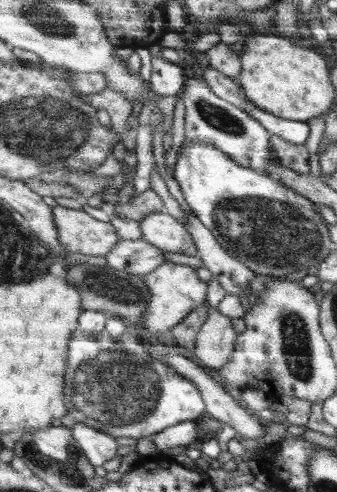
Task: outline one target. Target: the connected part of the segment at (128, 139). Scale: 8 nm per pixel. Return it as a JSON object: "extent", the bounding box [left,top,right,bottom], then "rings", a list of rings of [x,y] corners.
{"extent":[82,87,138,150],"rings":[[[105,87],[98,93],[84,94],[82,101],[96,111],[106,111],[111,117],[113,131],[119,134],[119,138],[127,150],[136,149],[138,128],[131,128],[127,119],[132,112],[132,103],[126,95],[118,93],[116,89]]]}

